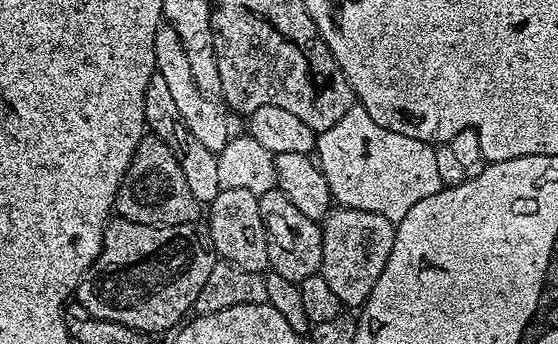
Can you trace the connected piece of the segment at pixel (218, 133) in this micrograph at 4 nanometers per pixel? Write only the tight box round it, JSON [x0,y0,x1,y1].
[154,23,230,155]

